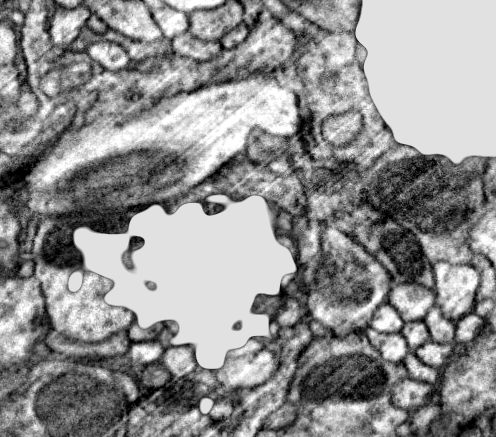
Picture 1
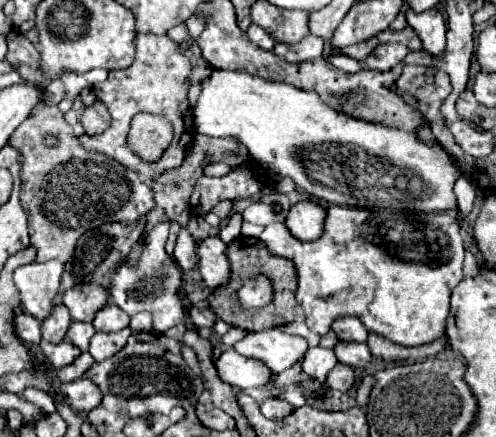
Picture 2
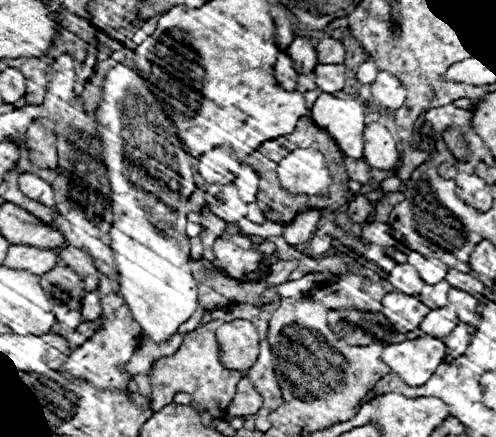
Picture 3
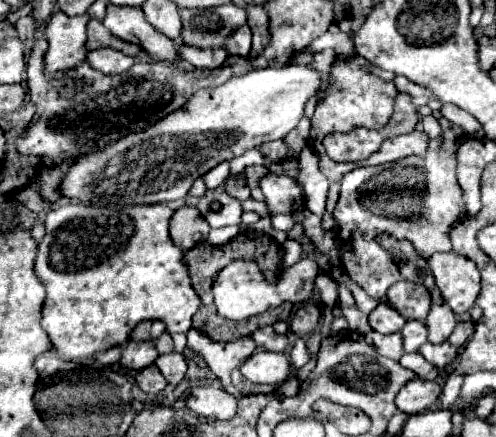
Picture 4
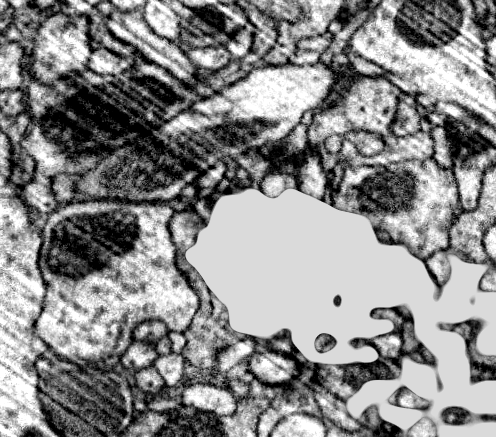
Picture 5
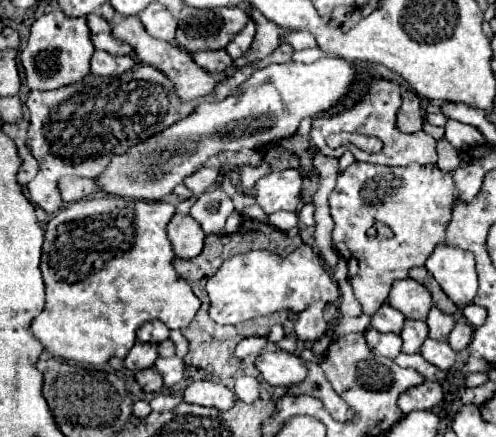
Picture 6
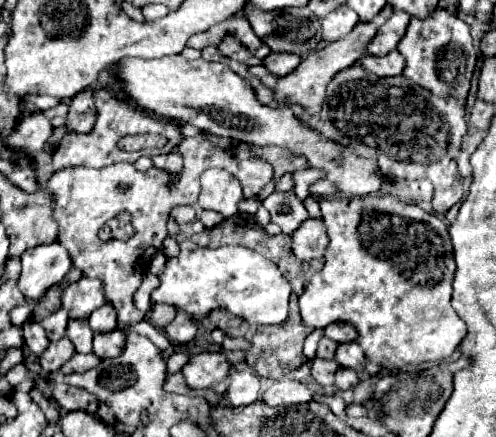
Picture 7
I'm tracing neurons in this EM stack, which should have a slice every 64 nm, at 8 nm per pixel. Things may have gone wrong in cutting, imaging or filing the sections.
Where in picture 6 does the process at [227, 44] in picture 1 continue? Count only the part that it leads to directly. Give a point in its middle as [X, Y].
[239, 45]

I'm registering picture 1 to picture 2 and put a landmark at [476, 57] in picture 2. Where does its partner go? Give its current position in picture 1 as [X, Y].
[19, 57]

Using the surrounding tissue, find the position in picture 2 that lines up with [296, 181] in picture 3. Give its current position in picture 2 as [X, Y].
[252, 280]

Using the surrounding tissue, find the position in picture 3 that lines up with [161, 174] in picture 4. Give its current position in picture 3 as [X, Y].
[162, 170]

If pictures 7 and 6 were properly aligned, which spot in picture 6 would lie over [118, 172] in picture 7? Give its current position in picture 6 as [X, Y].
[377, 172]

